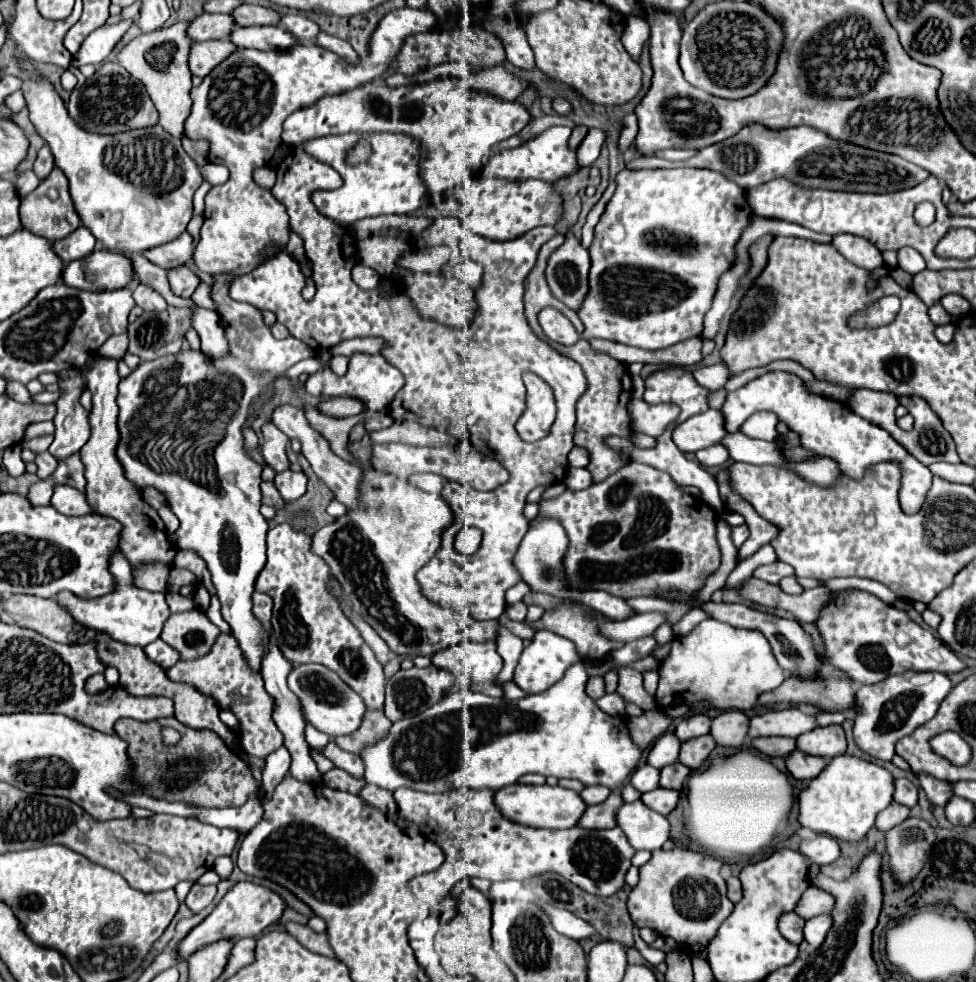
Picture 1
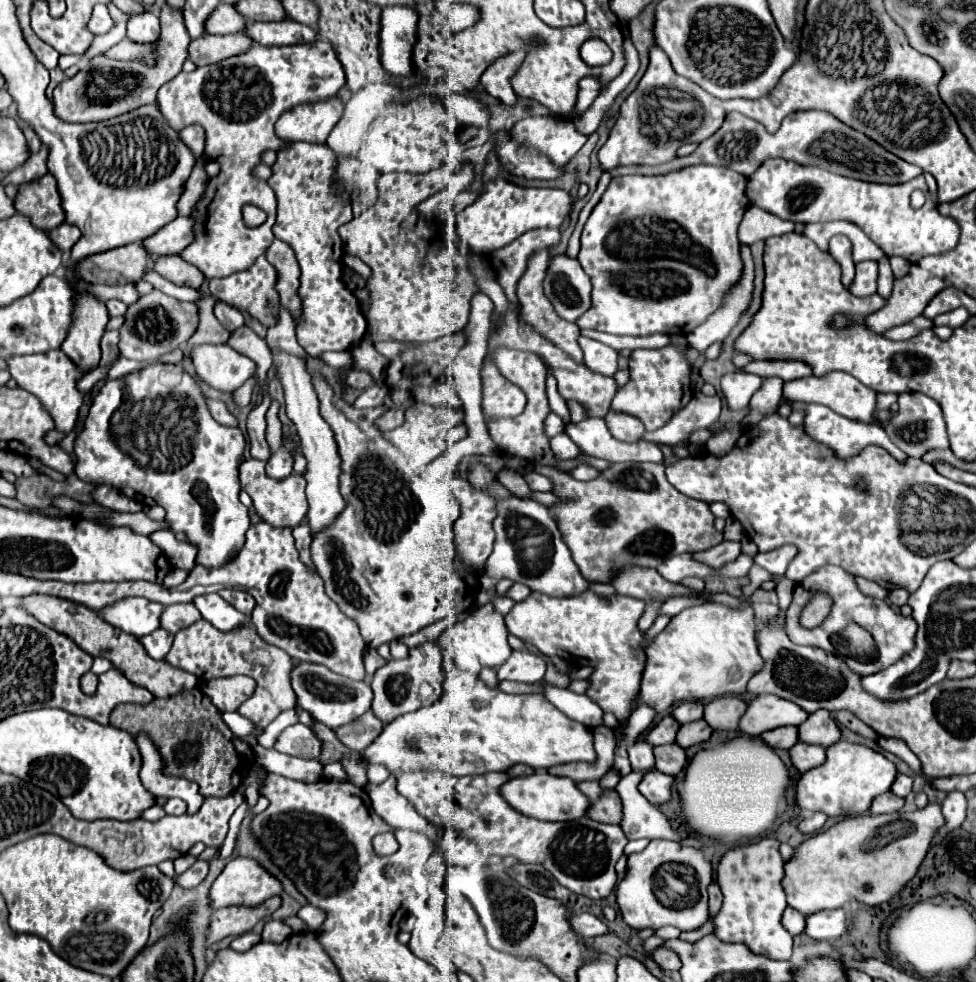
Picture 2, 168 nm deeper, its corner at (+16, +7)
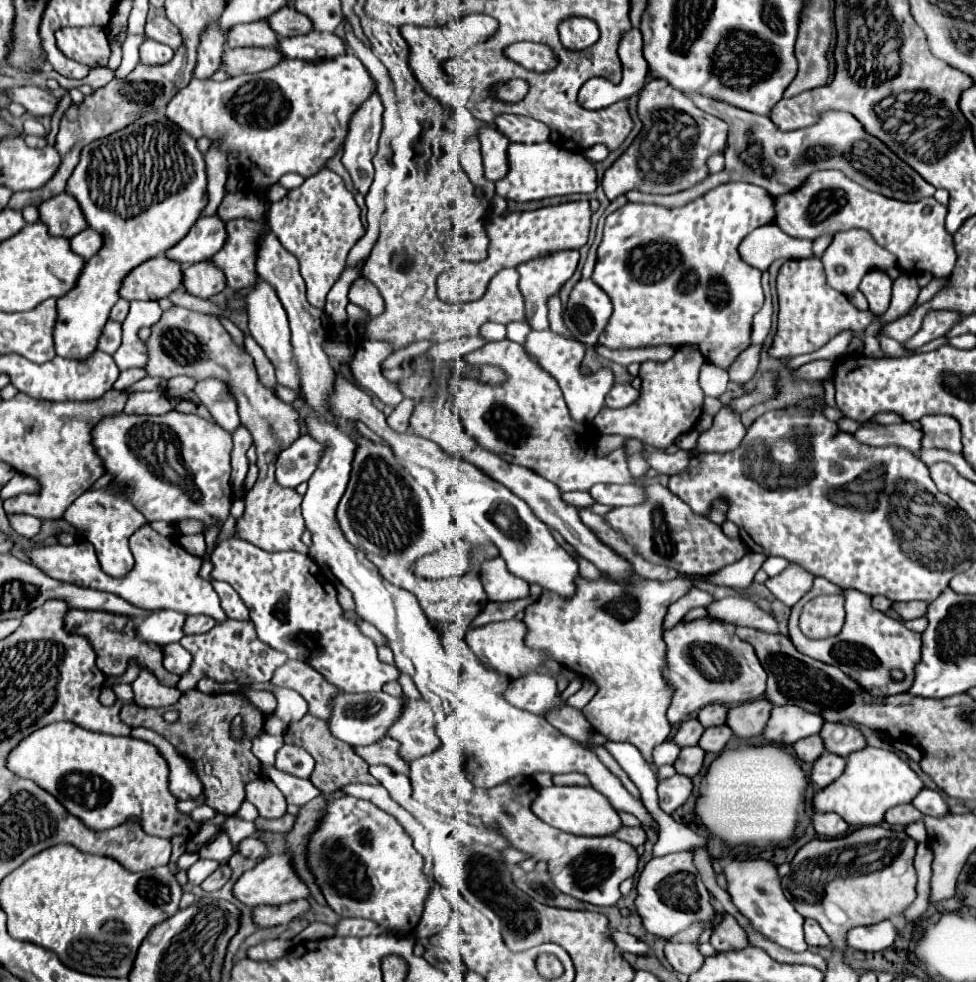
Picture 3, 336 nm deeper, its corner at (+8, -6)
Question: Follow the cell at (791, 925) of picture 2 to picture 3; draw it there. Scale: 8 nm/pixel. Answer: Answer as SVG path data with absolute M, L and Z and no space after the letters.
M812 919L804 921L804 933L806 933L806 943L808 945L816 945L816 947L830 945L830 939L824 933L824 929L820 929L820 925L816 921L812 921Z

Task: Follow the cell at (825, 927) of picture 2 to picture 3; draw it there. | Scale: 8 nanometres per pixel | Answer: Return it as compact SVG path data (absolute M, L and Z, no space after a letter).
M882 921L870 927L854 927L848 933L848 947L858 951L884 951L894 943L896 935L892 921Z

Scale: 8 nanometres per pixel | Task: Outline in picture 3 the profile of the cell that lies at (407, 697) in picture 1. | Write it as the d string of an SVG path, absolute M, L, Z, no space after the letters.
M408 699L404 713L390 729L390 737L402 743L400 755L406 761L414 761L422 755L432 753L440 745L440 739L436 735L434 711L426 701Z

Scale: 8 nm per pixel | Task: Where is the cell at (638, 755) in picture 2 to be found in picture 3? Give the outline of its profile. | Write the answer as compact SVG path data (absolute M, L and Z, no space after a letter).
M666 739L664 743L656 745L654 747L654 765L660 767L660 765L666 765L666 763L674 763L676 757L680 753L680 745L674 743L674 739Z

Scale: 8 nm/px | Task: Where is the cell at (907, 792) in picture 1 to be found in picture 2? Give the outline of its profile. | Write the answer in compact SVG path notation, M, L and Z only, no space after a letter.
M898 774L896 776L896 784L892 784L892 788L890 788L896 796L908 796L910 794L910 790L912 790L912 778L910 776L904 776L904 774Z

